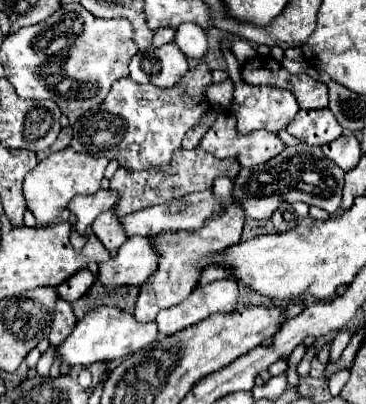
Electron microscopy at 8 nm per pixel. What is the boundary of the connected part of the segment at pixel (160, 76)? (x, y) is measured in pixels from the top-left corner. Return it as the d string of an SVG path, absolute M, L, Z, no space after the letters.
M175 42L165 44L161 48L149 46L147 50L139 50L129 64L131 78L139 84L153 82L155 86L173 86L179 78L189 70L187 56L179 50Z

